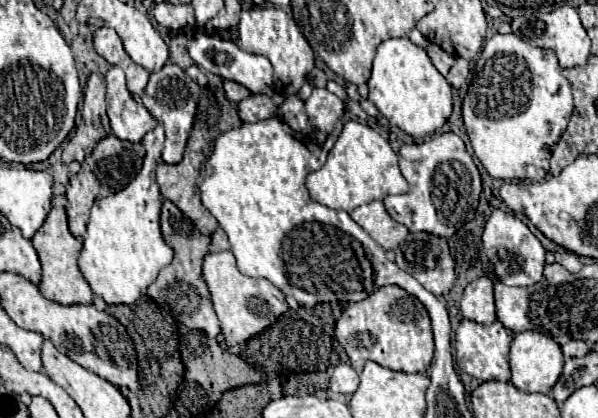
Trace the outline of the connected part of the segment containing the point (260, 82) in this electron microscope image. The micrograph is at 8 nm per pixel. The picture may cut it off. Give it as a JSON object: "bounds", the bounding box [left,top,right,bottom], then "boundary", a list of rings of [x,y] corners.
{"bounds":[188,35,274,93],"boundary":[[[196,35],[188,47],[190,57],[194,59],[194,63],[210,73],[220,75],[222,79],[230,79],[236,81],[244,87],[248,87],[252,93],[272,93],[274,87],[274,75],[272,75],[272,65],[266,57],[262,55],[254,55],[248,51],[242,51],[240,47],[236,47],[232,41],[224,41],[220,37],[210,37],[210,35]]]}

